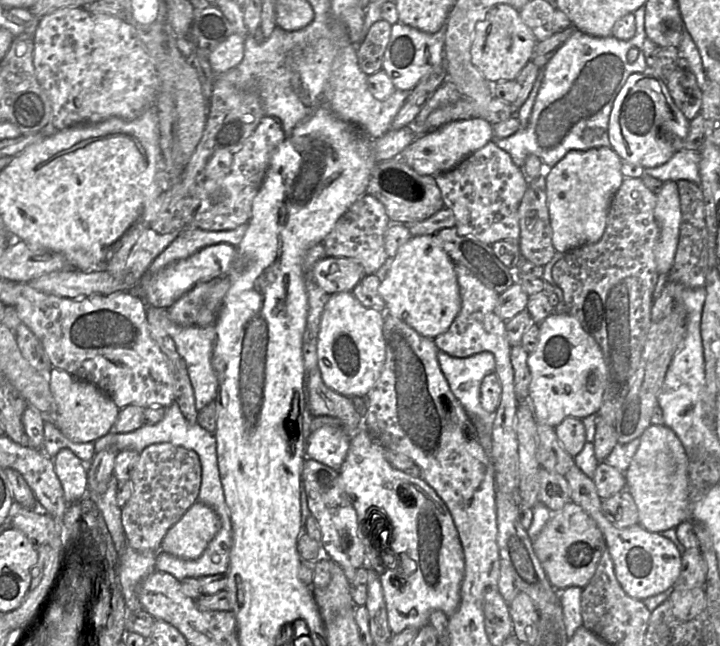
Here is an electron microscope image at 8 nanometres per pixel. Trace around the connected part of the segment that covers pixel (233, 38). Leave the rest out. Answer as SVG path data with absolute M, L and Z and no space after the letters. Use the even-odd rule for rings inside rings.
M233 33L210 53L208 61L216 75L226 73L242 61L245 38Z

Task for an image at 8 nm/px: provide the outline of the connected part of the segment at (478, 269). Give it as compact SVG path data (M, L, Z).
M455 226L434 235L451 260L465 266L487 288L501 294L517 282L514 271L503 265L490 245L460 235Z

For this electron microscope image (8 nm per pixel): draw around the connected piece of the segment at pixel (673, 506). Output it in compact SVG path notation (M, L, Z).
M650 425L640 436L636 453L624 473L639 516L639 525L661 533L690 519L689 458L676 434L666 425Z

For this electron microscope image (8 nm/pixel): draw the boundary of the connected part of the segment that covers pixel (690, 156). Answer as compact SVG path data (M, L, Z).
M679 150L665 164L654 168L644 168L644 174L663 183L688 180L696 185L701 185L699 162L699 151Z

